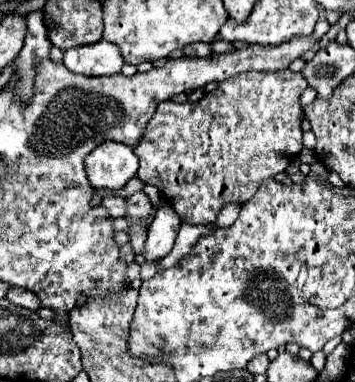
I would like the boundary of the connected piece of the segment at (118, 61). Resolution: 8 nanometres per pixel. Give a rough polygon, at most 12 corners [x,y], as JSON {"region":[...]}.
{"region":[[101,39],[65,51],[65,67],[81,75],[117,75],[123,57]]}

